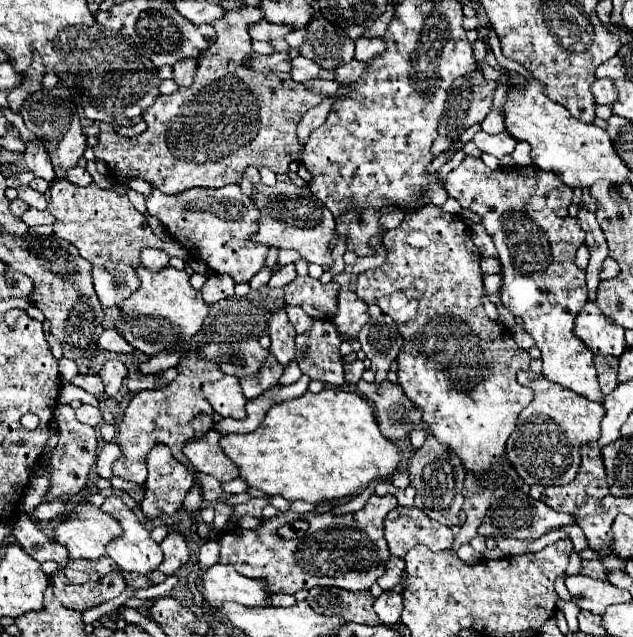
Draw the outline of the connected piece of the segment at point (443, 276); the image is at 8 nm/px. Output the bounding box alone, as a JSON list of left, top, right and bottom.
[356,206,532,474]

